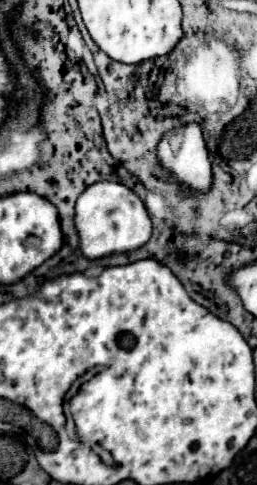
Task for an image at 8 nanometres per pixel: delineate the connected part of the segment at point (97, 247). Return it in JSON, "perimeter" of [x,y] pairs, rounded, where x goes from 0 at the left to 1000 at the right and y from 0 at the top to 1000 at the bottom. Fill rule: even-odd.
{"perimeter":[[[377,375],[300,412],[292,466],[315,491],[315,515],[339,532],[393,532],[440,520],[502,520],[556,507],[588,487],[588,449],[556,412],[463,375]]]}

